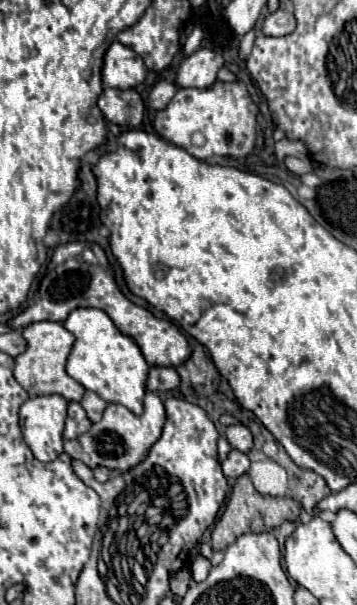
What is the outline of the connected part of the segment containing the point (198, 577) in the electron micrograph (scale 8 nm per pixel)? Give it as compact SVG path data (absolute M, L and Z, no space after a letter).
M199 554L199 556L195 558L195 562L191 564L193 580L195 580L195 582L203 582L203 580L207 578L207 574L209 574L209 568L211 568L211 560Z

